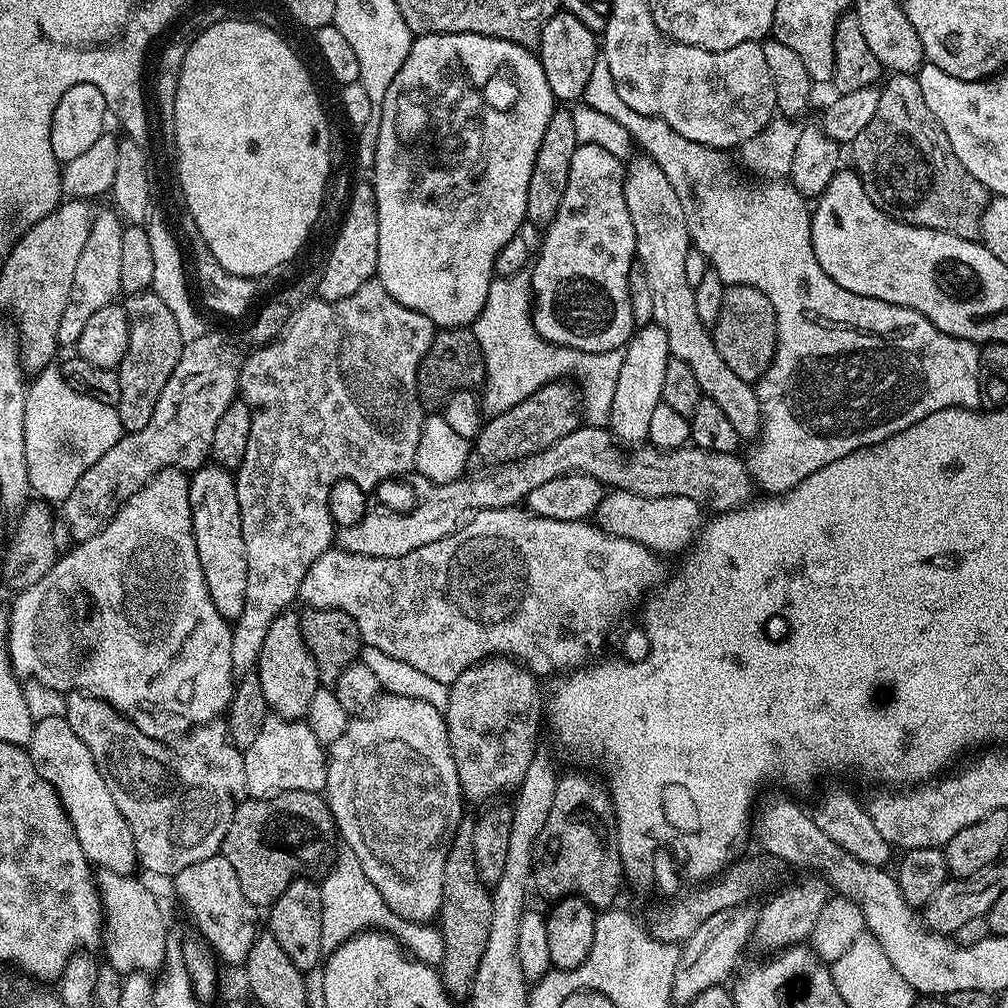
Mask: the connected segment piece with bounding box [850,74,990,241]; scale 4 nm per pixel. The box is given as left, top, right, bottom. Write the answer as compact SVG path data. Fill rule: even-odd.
M899 74L887 78L874 118L850 145L850 164L860 176L866 194L883 212L906 224L979 241L980 219L990 199L988 188L958 162L942 122L926 106L919 79Z

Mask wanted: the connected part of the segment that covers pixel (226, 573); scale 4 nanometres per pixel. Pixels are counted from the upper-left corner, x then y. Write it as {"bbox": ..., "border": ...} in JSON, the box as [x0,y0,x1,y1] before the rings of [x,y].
{"bbox":[188,462,246,622],"border":[[[215,462],[205,463],[191,473],[188,493],[198,562],[202,562],[210,602],[214,602],[214,610],[218,610],[224,620],[234,622],[246,606],[246,542],[242,538],[235,475]]]}

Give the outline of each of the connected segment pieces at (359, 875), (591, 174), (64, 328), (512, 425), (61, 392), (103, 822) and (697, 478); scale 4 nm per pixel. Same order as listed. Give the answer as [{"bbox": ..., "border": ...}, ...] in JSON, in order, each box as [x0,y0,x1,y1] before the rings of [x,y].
[{"bbox":[320,847,425,957],"border":[[[341,847],[341,852],[335,853],[336,861],[332,864],[332,869],[325,874],[324,880],[320,884],[322,894],[322,946],[325,953],[335,950],[340,944],[347,942],[351,936],[356,936],[360,932],[375,930],[387,932],[389,936],[396,937],[401,945],[411,955],[421,957],[424,953],[424,931],[425,925],[414,924],[411,920],[403,920],[378,894],[378,886],[366,878],[358,858],[347,848]]]},{"bbox":[531,143,636,354],"border":[[[581,143],[574,150],[574,158],[570,158],[570,178],[566,178],[566,194],[562,194],[562,204],[558,206],[558,214],[546,226],[548,232],[544,241],[540,244],[540,253],[535,253],[534,263],[531,265],[532,273],[532,324],[536,332],[544,340],[557,344],[563,348],[577,348],[586,354],[599,354],[601,352],[615,352],[623,349],[632,338],[634,325],[630,314],[630,298],[628,297],[628,275],[630,266],[634,263],[636,255],[636,235],[634,234],[634,222],[630,222],[630,210],[626,206],[626,194],[624,193],[624,169],[625,165],[608,148],[600,144]]]},{"bbox":[57,211,124,346],"border":[[[97,211],[93,215],[86,246],[82,246],[78,267],[74,269],[74,286],[70,290],[70,302],[66,302],[66,311],[62,314],[62,322],[58,326],[57,345],[75,346],[78,338],[82,338],[82,329],[86,327],[89,318],[98,310],[102,310],[102,306],[113,303],[121,295],[120,251],[124,227],[121,217],[115,211]]]},{"bbox":[474,382,582,466],"border":[[[568,382],[544,384],[518,406],[491,417],[474,439],[475,455],[477,452],[488,466],[499,466],[521,460],[523,456],[533,456],[558,442],[558,438],[566,438],[566,434],[582,424],[582,396],[571,386]]]},{"bbox":[24,366,125,506],"border":[[[49,366],[35,377],[36,380],[26,388],[26,414],[24,415],[24,441],[26,442],[26,466],[28,467],[28,486],[33,493],[36,492],[41,501],[52,506],[63,505],[66,498],[70,498],[70,490],[82,478],[82,474],[114,442],[118,442],[125,435],[120,416],[115,407],[103,404],[86,394],[82,394],[76,388],[70,387],[64,380],[59,367]]]},{"bbox":[26,716,138,876],"border":[[[60,716],[35,721],[33,736],[26,745],[26,751],[34,762],[36,772],[58,794],[58,798],[74,826],[74,834],[89,861],[97,869],[114,870],[114,874],[122,874],[123,876],[133,875],[138,868],[134,834],[130,834],[130,826],[126,822],[126,818],[122,818],[122,810],[118,810],[118,805],[114,803],[110,789],[106,786],[106,782],[94,762],[94,754],[90,754],[90,750],[86,750],[86,742],[82,742],[82,738],[78,738],[78,734],[74,734],[68,719]]]},{"bbox":[623,446,754,514],"border":[[[640,446],[633,452],[636,453],[624,464],[623,487],[639,496],[652,493],[690,498],[701,506],[709,504],[713,508],[711,511],[716,514],[742,508],[753,499],[754,480],[741,457],[739,460],[739,455],[730,452],[707,452],[695,446],[672,451]]]}]

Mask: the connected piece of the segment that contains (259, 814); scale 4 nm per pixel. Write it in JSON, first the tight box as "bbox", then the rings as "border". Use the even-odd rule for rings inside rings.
{"bbox":[219,790,336,910],"border":[[[290,790],[264,800],[241,799],[230,818],[219,855],[234,866],[242,894],[250,898],[255,908],[264,910],[280,897],[292,880],[312,874],[323,862],[324,855],[333,851],[332,836],[334,840],[336,835],[336,822],[321,793]]]}

